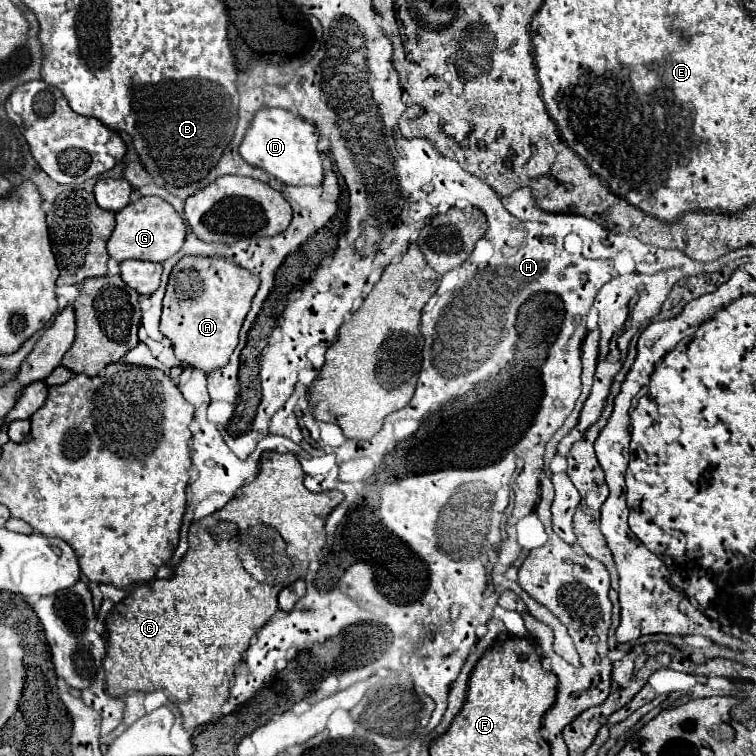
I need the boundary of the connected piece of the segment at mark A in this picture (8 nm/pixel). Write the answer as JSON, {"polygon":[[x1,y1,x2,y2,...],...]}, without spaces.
{"polygon":[[183,257,169,275,169,283,163,297,161,333,171,341,175,357,205,375,225,367,233,349,241,325,251,309,251,301,259,289,259,279,223,257]]}

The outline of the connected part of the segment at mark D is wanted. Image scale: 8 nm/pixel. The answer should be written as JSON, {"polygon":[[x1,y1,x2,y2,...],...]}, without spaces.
{"polygon":[[261,109,245,133,239,145,239,153,247,163,265,169,271,177,285,185,319,187,323,183,323,163,317,151,315,125,303,121,301,117,295,117,291,111]]}

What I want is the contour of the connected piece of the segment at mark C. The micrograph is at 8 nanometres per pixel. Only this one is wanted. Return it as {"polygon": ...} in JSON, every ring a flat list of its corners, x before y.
{"polygon":[[265,451,261,455,261,463,259,463,259,473,255,477,253,483,243,485,237,495,219,511,211,513,209,517,191,523,189,527,189,549,183,555,181,563,175,567,173,575,169,579,153,579,141,585,135,585,129,589,127,599,123,599,121,603,117,603,107,619,105,619,105,629,109,633,109,649,107,655,103,659,103,669,107,675,107,693,111,697,123,697,131,691,141,691,141,693,149,693,149,691,165,691,165,695,179,707,181,715,183,715,183,725,185,729,193,731,197,725,209,723,221,716,221,707,223,703,229,699,229,679,233,677,233,667,237,661,241,661,241,653,249,647,251,637,275,615,277,611,277,595,281,589,289,587,291,583,295,583,297,579,307,575,307,567,309,561,315,559,319,555,319,551,325,547,325,521,329,517,329,513,343,501,343,493,341,491,323,491,323,493,311,493,309,489,305,489,303,485,303,469,299,459,293,453,277,453,277,451]]}

